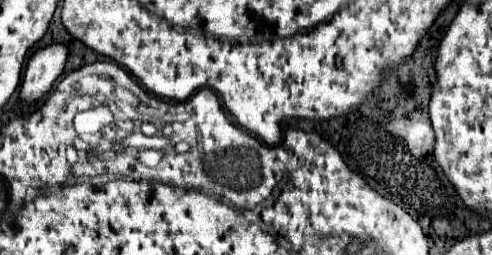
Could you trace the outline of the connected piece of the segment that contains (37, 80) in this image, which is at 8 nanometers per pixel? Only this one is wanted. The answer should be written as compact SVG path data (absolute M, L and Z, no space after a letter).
M53 42L35 50L27 62L23 84L21 84L21 98L27 102L39 100L47 94L53 82L63 74L65 60L69 48L61 42Z

